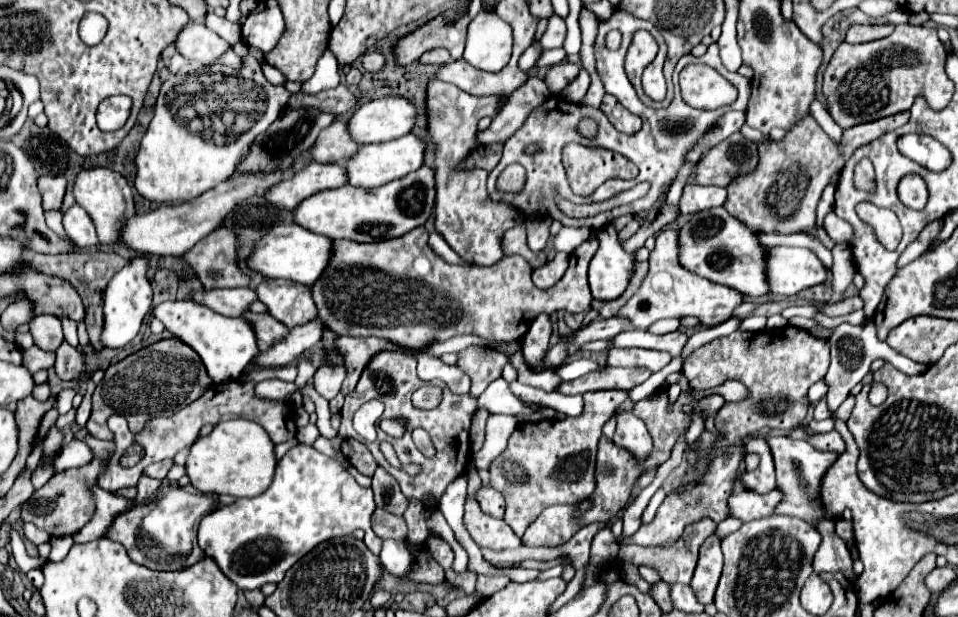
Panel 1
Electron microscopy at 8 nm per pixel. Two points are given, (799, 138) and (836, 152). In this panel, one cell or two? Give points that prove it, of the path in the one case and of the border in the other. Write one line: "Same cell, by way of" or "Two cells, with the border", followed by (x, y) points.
Same cell, by way of (817, 153)

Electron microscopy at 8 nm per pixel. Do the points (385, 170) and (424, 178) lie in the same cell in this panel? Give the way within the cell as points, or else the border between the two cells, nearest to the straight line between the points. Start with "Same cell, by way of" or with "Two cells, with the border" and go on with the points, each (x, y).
Two cells, with the border (348, 184), (364, 190), (373, 190), (381, 187), (381, 185), (386, 185), (389, 181), (402, 179), (405, 175), (418, 171), (424, 165)

